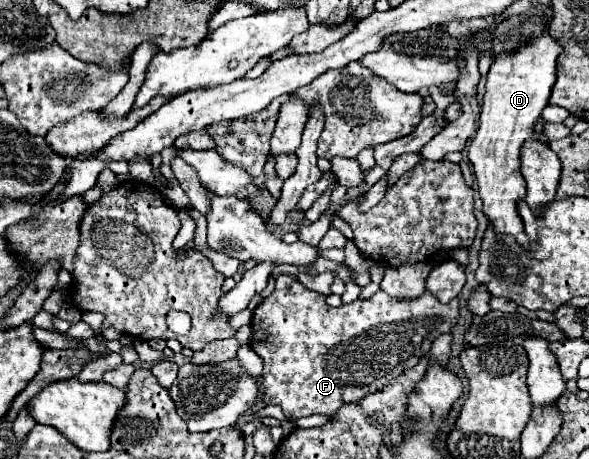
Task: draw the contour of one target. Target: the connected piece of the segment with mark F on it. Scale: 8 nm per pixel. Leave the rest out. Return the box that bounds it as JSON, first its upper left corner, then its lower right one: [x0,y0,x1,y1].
[251,275,459,421]

